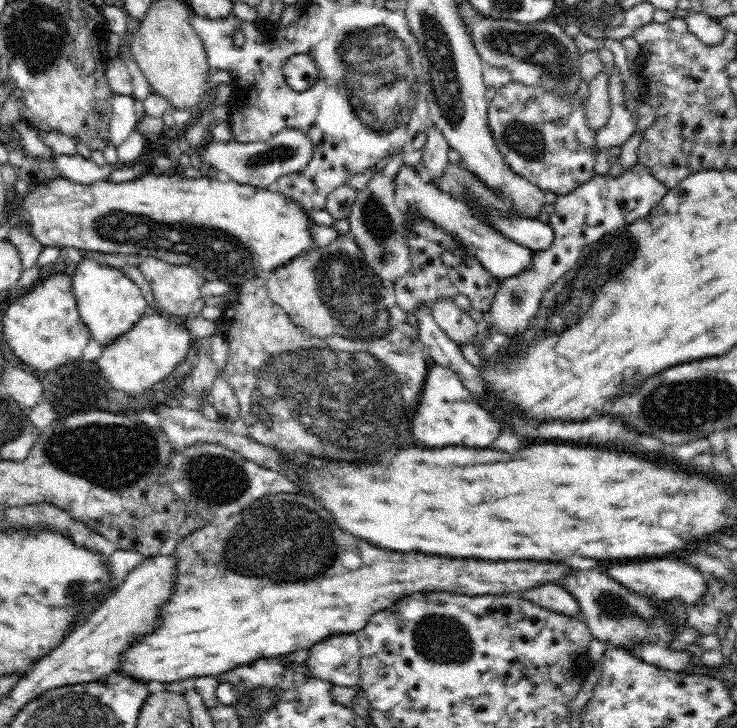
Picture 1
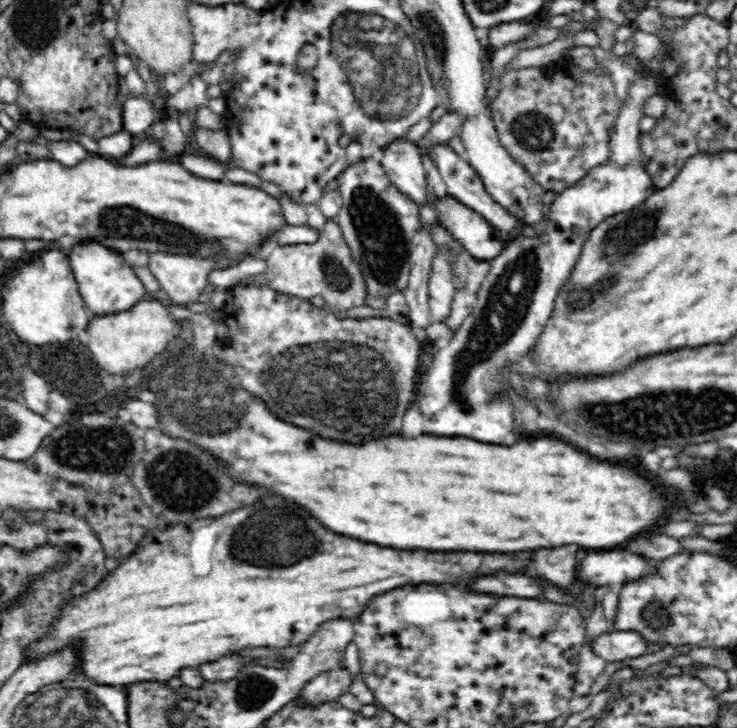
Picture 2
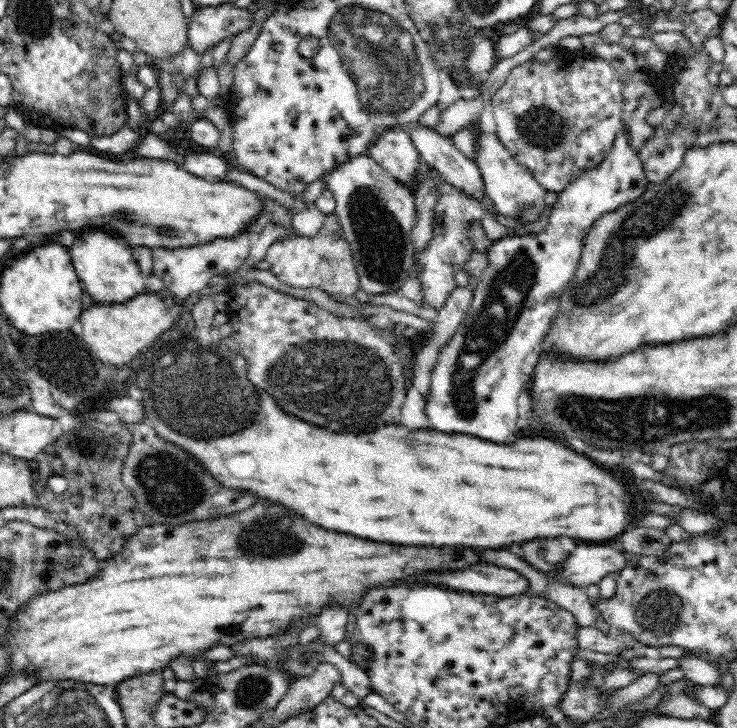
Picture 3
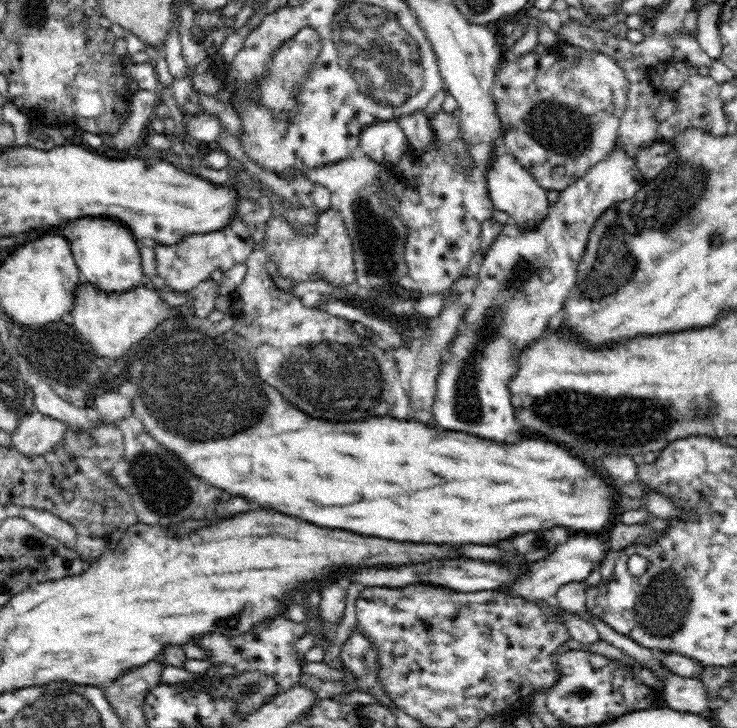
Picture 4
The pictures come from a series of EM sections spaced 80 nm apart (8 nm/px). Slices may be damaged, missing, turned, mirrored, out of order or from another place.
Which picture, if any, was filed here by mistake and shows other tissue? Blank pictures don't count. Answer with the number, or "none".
none

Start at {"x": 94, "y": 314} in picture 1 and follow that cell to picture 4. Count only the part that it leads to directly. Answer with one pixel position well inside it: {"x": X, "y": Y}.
{"x": 109, "y": 258}

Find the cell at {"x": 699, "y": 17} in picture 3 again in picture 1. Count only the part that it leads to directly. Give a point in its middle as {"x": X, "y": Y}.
{"x": 698, "y": 126}

